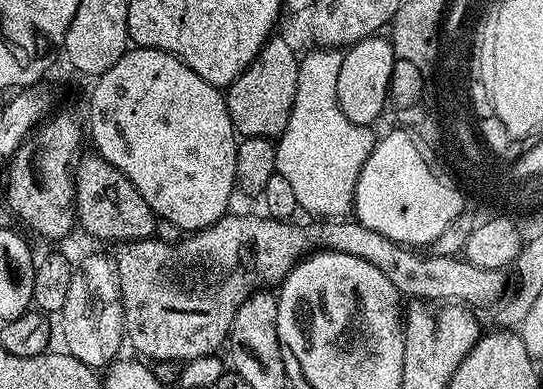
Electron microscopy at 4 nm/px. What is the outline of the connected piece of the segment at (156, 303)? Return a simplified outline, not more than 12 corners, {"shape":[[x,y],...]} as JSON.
{"shape":[[227,213],[177,243],[123,243],[125,338],[150,361],[213,355],[236,309],[312,249],[401,296],[491,308],[506,273],[350,217]]}

